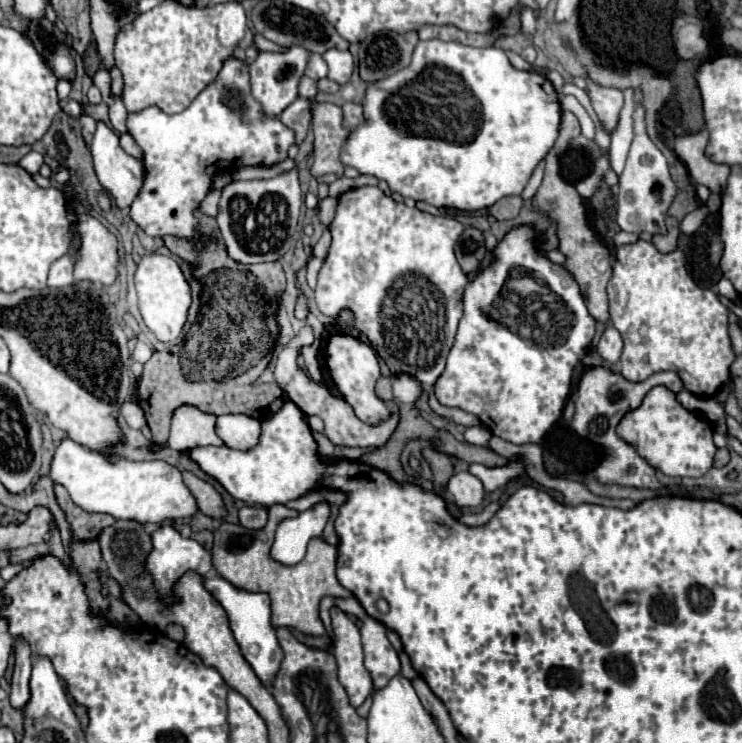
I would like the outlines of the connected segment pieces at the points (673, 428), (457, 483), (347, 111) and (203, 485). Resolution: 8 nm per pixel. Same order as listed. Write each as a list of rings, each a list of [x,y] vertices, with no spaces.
[[[664,386],[652,388],[640,408],[628,412],[620,426],[618,436],[632,444],[650,466],[662,470],[668,476],[690,476],[698,478],[712,468],[716,446],[712,444],[712,424],[700,418],[696,412],[688,412],[680,402],[676,402],[674,392]]]
[[[454,472],[448,482],[448,492],[452,492],[458,506],[480,506],[484,502],[484,486],[470,472]]]
[[[352,102],[344,104],[342,106],[342,116],[344,116],[344,120],[342,120],[344,128],[356,128],[356,126],[360,126],[364,122],[360,104],[352,104]]]
[[[182,472],[184,476],[184,484],[190,488],[192,496],[196,498],[196,504],[198,504],[198,510],[210,518],[222,518],[226,516],[226,508],[224,508],[224,502],[220,498],[220,494],[216,492],[216,488],[212,484],[208,484],[206,480],[200,480],[196,478],[192,472]]]

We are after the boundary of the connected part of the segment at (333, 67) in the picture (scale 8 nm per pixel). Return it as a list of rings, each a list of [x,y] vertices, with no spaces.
[[[332,48],[332,50],[324,52],[324,60],[330,68],[330,72],[328,72],[330,80],[334,80],[338,84],[346,84],[350,80],[352,70],[354,70],[354,60],[352,60],[352,54],[348,50],[342,52],[342,50]]]

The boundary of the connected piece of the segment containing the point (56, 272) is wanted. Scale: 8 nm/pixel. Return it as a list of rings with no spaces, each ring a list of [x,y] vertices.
[[[70,254],[62,256],[60,260],[56,260],[50,266],[50,274],[48,274],[48,286],[52,288],[66,288],[74,282],[74,258],[70,258]]]

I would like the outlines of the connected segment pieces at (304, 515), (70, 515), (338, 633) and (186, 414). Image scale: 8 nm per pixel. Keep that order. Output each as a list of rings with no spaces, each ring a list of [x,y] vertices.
[[[322,502],[306,512],[300,512],[296,518],[284,520],[276,530],[270,556],[284,566],[298,564],[306,554],[308,542],[312,538],[322,536],[328,516],[330,516],[330,506]]]
[[[56,484],[54,486],[54,494],[56,494],[56,502],[62,508],[62,512],[66,514],[66,520],[70,524],[72,530],[72,538],[74,542],[86,542],[86,540],[96,540],[98,534],[106,528],[112,526],[116,520],[112,516],[106,514],[88,514],[84,512],[80,506],[76,506],[70,496],[66,494],[66,488]]]
[[[338,608],[330,610],[334,644],[332,652],[338,662],[338,680],[344,686],[350,704],[358,708],[372,692],[372,678],[364,668],[360,628]]]
[[[180,406],[172,418],[168,446],[174,450],[192,450],[198,446],[222,446],[214,432],[216,416],[200,412],[196,406]]]

